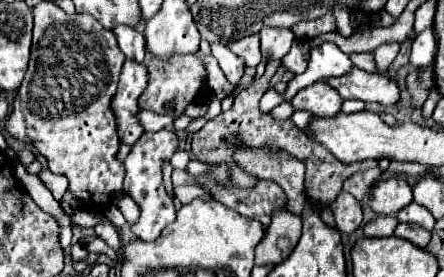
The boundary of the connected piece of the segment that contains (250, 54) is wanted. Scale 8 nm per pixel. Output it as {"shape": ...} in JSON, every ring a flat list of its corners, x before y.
{"shape":[[259,34,247,36,243,40,237,40,235,44,229,44,231,52,235,52,239,58,243,58,245,66,257,66,261,62,261,52,259,52]]}

